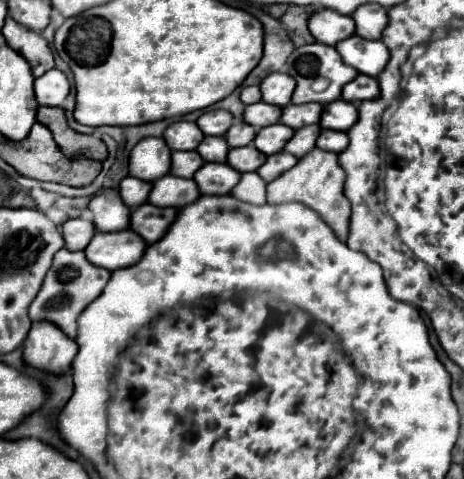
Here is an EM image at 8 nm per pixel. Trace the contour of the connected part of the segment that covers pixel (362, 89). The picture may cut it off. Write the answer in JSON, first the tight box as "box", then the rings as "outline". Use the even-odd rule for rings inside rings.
{"box":[343,75,379,101],"outline":[[[357,75],[351,83],[343,87],[343,99],[345,101],[365,101],[365,99],[377,99],[379,97],[379,83],[375,77]]]}

